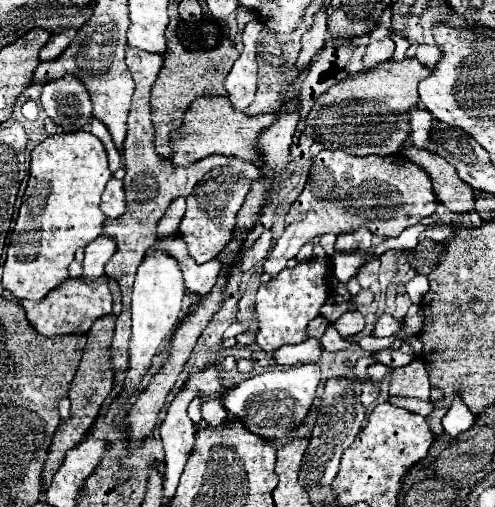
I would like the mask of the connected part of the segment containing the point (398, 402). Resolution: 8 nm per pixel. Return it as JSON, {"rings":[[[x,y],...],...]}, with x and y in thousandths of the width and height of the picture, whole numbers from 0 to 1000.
{"rings":[[[790,781],[786,793],[794,801],[806,801],[806,805],[818,805],[834,817],[846,817],[846,821],[867,821],[871,809],[875,809],[875,793],[855,793],[855,789],[838,789],[838,785],[802,785],[802,781]]]}

